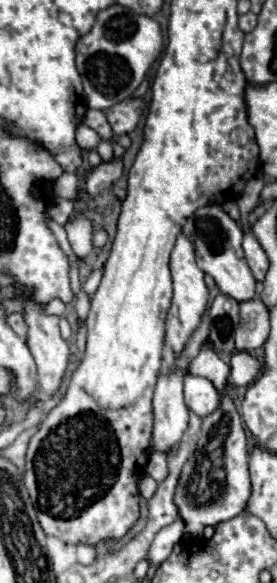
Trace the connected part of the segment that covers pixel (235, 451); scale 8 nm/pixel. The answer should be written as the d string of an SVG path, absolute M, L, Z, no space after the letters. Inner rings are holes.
M222 396L218 410L204 418L196 448L196 464L184 464L174 504L180 518L184 520L184 538L204 538L206 526L216 526L238 516L252 494L252 484L248 478L248 448L242 418L236 412L230 396Z

